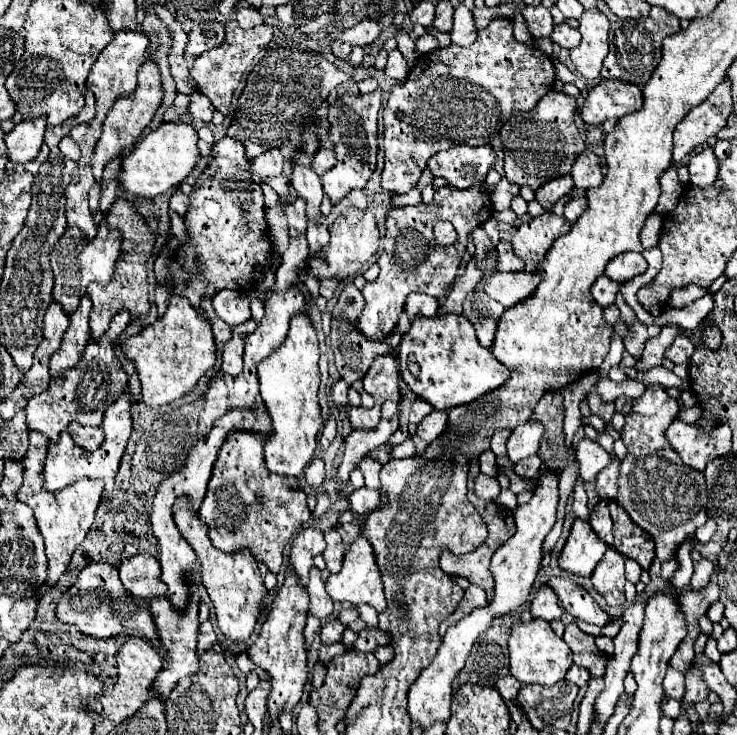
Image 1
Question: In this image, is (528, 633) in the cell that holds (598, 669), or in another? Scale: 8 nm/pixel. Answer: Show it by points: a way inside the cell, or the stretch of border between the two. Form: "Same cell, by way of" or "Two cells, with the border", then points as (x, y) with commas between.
Two cells, with the border (563, 637), (563, 640), (565, 640), (565, 642), (569, 645), (569, 648), (571, 648), (572, 650), (574, 663)

